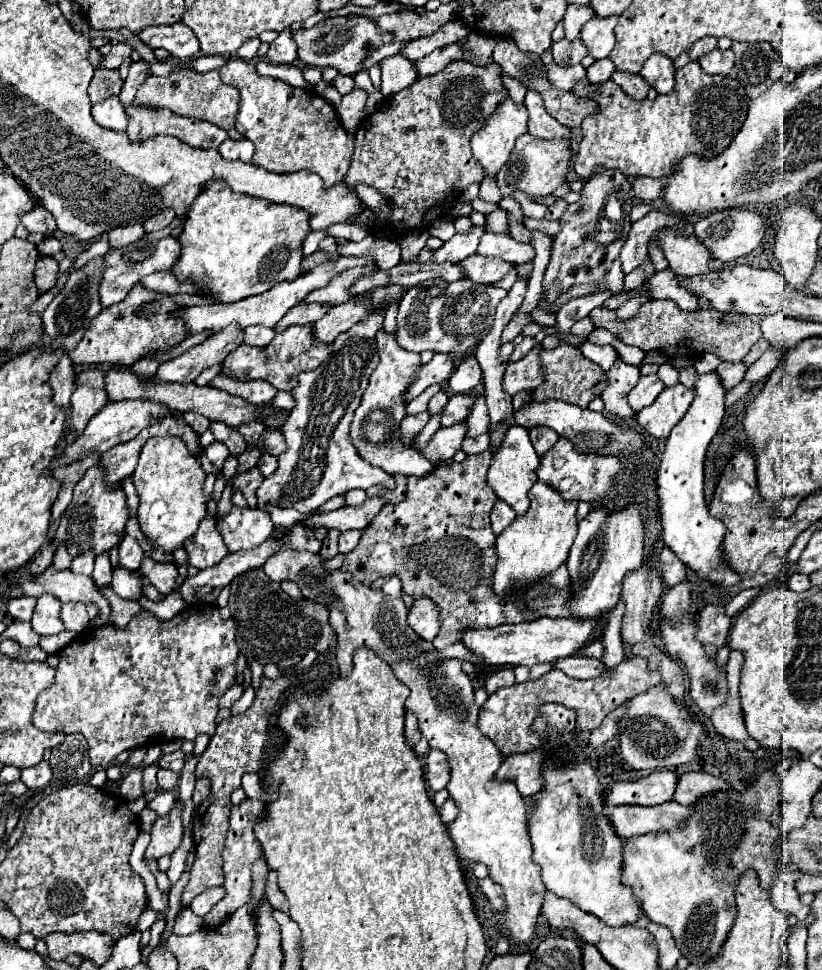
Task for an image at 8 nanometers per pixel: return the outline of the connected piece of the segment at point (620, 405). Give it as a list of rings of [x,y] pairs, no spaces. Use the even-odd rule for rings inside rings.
[[[616,358],[610,370],[606,370],[606,388],[602,392],[602,400],[608,412],[612,412],[618,418],[632,418],[634,410],[626,402],[626,394],[636,386],[640,378],[640,368],[626,364],[622,358]]]

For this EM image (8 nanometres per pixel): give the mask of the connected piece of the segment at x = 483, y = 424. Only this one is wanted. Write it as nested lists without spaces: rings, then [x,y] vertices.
[[[484,396],[476,398],[472,414],[470,414],[470,418],[466,422],[468,422],[468,436],[476,436],[476,434],[482,434],[482,432],[488,432],[490,420],[488,420],[488,410],[486,410]]]

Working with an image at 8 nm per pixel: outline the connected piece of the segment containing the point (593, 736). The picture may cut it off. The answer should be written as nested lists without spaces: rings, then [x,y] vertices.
[[[622,706],[616,708],[612,714],[608,714],[608,716],[602,720],[602,724],[590,732],[590,736],[588,736],[588,746],[590,746],[590,748],[598,748],[598,746],[606,744],[610,738],[614,738],[614,736],[618,734],[616,720],[618,720],[622,714],[624,714],[624,708],[622,708]]]

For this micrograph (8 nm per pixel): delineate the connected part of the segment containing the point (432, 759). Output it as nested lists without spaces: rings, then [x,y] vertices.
[[[430,750],[426,764],[426,778],[428,778],[428,786],[434,792],[446,788],[450,780],[450,768],[448,768],[448,756],[444,756],[444,752]]]

